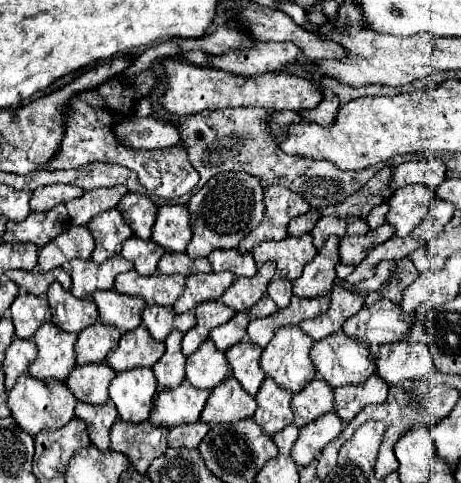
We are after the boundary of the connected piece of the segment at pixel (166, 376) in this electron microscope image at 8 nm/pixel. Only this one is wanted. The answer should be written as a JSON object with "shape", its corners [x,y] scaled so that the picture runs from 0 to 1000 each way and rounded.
{"shape":[[[388,683],[371,687],[362,696],[362,704],[358,704],[362,729],[332,758],[332,770],[336,770],[336,783],[341,783],[341,803],[345,807],[388,799],[393,787],[401,783],[403,739],[395,731],[393,700],[397,700],[397,692]]]}

